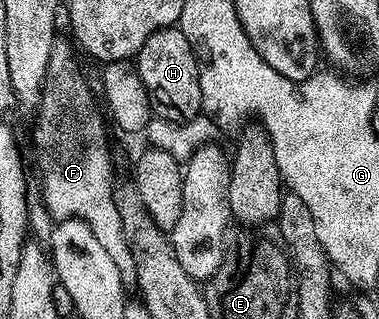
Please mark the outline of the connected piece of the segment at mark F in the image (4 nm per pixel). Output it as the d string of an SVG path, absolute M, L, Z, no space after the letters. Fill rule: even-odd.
M62 39L52 46L47 74L39 90L39 104L34 110L35 130L31 133L31 141L35 144L35 165L43 184L41 200L56 222L66 221L69 217L87 221L101 247L105 247L113 263L117 263L123 282L131 283L135 280L135 264L125 231L121 229L121 215L117 215L117 176L111 166L111 153L107 150L108 122L97 104L96 94L95 97L91 94L79 70L76 50L72 49Z

